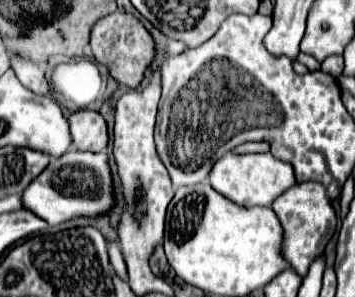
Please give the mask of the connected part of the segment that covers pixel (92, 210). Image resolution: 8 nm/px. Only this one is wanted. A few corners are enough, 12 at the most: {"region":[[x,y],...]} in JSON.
{"region":[[75,152],[25,188],[23,206],[59,226],[115,208],[107,152]]}

